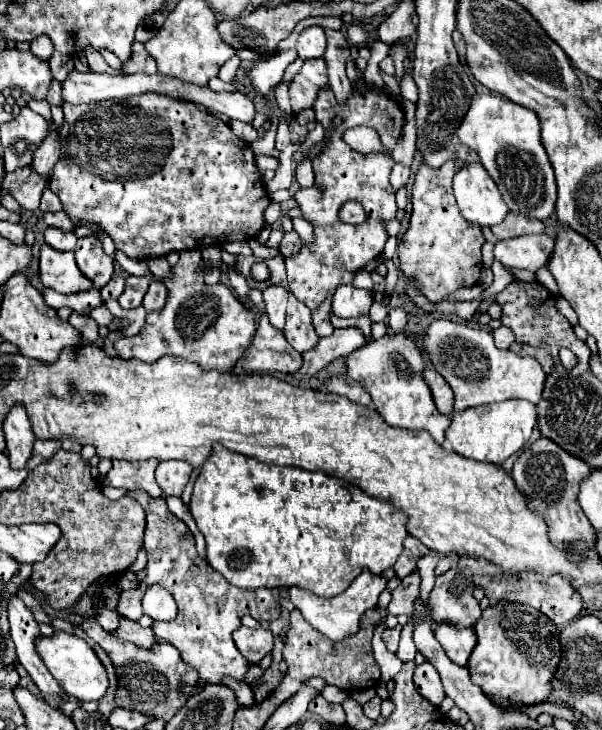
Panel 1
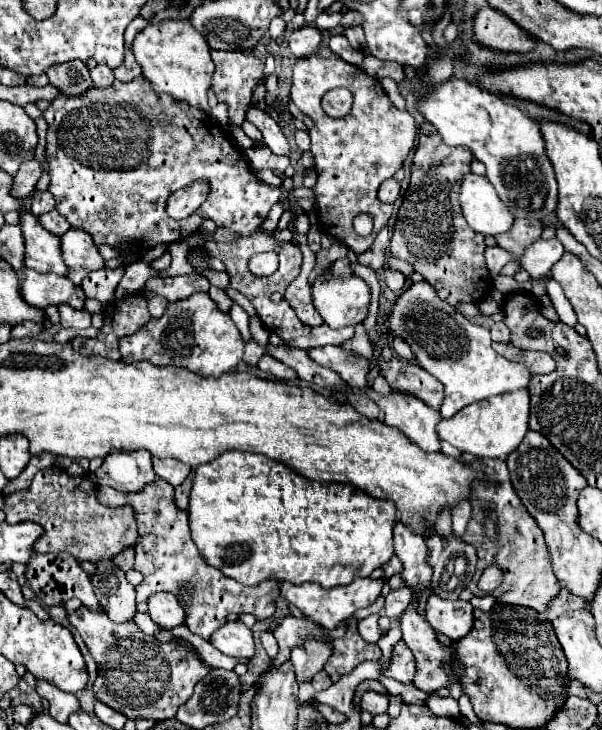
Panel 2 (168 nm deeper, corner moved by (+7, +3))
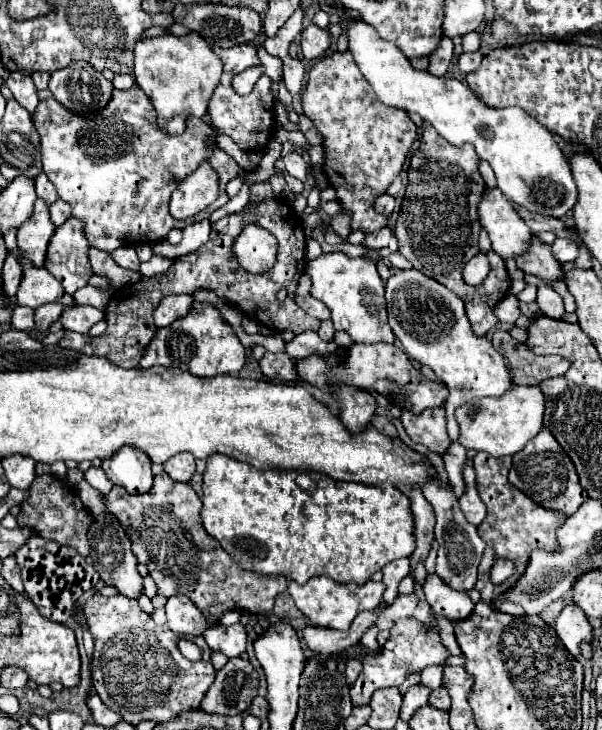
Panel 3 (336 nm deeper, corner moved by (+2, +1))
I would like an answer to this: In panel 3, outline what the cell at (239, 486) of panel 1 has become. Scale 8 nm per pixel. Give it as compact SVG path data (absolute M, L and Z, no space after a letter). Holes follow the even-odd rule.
M212 454L206 462L202 484L202 524L242 570L258 572L262 576L280 574L298 584L306 584L306 580L314 576L328 576L338 584L364 584L388 562L414 552L410 500L396 486L382 484L380 488L356 482L334 482L324 474L312 474L312 486L302 490L294 482L294 472L260 472L246 462L224 454Z

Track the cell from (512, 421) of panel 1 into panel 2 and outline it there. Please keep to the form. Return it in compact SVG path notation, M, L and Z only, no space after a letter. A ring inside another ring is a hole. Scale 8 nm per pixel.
M519 388L517 392L503 392L497 398L473 402L457 416L439 422L439 438L447 440L449 444L457 446L461 452L469 452L479 458L501 458L505 460L517 446L521 444L523 436L529 430L529 390Z

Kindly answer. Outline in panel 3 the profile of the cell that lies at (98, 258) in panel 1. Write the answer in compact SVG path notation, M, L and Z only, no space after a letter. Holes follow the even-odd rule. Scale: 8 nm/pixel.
M68 218L64 222L64 226L56 228L54 238L50 242L50 250L46 256L46 270L50 274L54 274L56 280L60 280L60 284L64 286L64 290L68 294L74 294L76 290L84 288L92 276L92 268L90 268L90 260L88 260L88 250L90 250L90 242L86 240L84 234L84 222L80 218Z

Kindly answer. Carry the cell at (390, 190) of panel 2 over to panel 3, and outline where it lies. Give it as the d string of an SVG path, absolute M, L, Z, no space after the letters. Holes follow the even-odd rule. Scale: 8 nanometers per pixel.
M382 194L376 202L374 202L374 208L380 212L380 214L392 214L394 210L394 198L390 194Z

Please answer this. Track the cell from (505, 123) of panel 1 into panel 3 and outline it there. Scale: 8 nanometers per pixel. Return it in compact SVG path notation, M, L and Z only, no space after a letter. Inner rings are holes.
M354 22L348 28L348 44L362 74L378 94L378 98L394 108L420 114L436 132L450 144L474 144L478 156L496 172L502 194L534 214L566 216L578 196L564 152L554 142L552 134L530 118L522 108L492 108L482 102L464 82L454 78L436 78L424 70L414 70L404 54L394 44L382 40L366 22Z

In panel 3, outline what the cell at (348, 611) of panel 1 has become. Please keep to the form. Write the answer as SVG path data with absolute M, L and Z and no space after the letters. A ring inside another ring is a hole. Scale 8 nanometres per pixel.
M326 576L310 578L302 586L296 584L296 582L288 582L290 596L294 598L298 610L302 610L302 614L306 618L310 618L312 624L322 626L322 628L340 630L340 632L344 632L346 628L350 628L350 622L354 620L354 616L358 612L374 610L382 602L384 590L386 590L386 586L382 582L374 582L374 580L368 580L366 584L358 586L358 584L336 584L330 578L326 578Z

